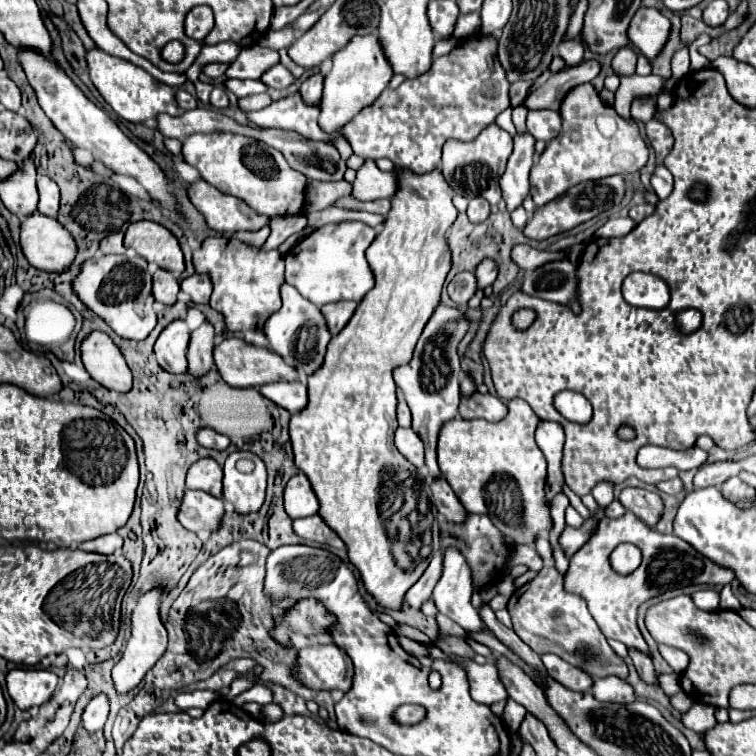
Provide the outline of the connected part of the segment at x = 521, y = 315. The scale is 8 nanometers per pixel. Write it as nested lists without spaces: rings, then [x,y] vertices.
[[[519,309],[513,317],[513,325],[517,329],[527,329],[533,321],[535,321],[535,313],[531,313],[531,309]]]

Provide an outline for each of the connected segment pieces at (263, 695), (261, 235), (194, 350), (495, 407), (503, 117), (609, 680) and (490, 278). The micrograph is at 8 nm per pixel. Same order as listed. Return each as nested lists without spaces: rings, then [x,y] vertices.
[[[255,685],[249,691],[245,691],[239,697],[235,697],[237,705],[243,705],[245,701],[255,701],[259,705],[267,705],[267,703],[273,701],[273,691],[269,687],[265,687],[265,685]]]
[[[265,225],[265,227],[259,229],[259,231],[251,231],[251,233],[247,233],[247,231],[243,231],[243,233],[233,233],[233,237],[237,237],[237,239],[243,241],[243,243],[261,247],[261,245],[267,241],[269,233],[271,233],[271,229],[269,229],[269,225]]]
[[[207,321],[197,331],[193,331],[189,341],[187,361],[189,361],[187,373],[195,379],[207,375],[215,367],[213,365],[213,327]]]
[[[475,393],[471,397],[463,397],[459,405],[459,413],[465,419],[487,419],[487,421],[501,421],[507,415],[507,405],[501,403],[499,397],[487,393]]]
[[[511,109],[503,111],[503,113],[497,117],[495,123],[497,123],[501,129],[505,129],[509,135],[515,135],[515,125],[513,125],[513,121],[511,121]]]
[[[615,675],[595,679],[591,693],[595,699],[609,701],[609,703],[631,703],[637,699],[633,693],[633,687],[625,679],[619,679]]]
[[[485,259],[485,261],[483,261],[479,267],[477,267],[475,275],[477,275],[479,289],[485,289],[487,285],[491,285],[491,283],[495,281],[495,277],[497,277],[497,265],[495,265],[495,261]]]

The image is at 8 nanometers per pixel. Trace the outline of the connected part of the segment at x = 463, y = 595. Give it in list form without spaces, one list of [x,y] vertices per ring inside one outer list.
[[[447,547],[443,559],[443,573],[435,585],[433,601],[439,613],[451,617],[469,633],[483,629],[483,621],[477,609],[471,605],[473,581],[471,581],[471,567],[467,559],[461,555],[459,549]]]

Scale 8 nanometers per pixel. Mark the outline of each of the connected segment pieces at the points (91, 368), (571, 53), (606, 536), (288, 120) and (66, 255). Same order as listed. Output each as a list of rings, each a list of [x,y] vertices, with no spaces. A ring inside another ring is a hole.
[[[93,331],[81,343],[81,357],[85,369],[99,385],[117,393],[127,393],[131,389],[131,369],[123,361],[117,345],[105,333]]]
[[[571,39],[571,41],[563,41],[557,49],[557,55],[565,61],[565,65],[579,65],[579,61],[583,61],[583,55],[585,55],[585,49],[579,41]]]
[[[627,511],[621,517],[603,517],[597,523],[591,539],[571,557],[571,565],[565,573],[565,589],[569,593],[577,593],[587,601],[589,613],[599,623],[599,629],[607,639],[617,639],[631,649],[637,649],[651,657],[649,647],[637,627],[637,611],[639,605],[647,599],[653,599],[665,591],[681,589],[687,585],[729,585],[735,579],[731,569],[725,569],[711,559],[703,557],[695,551],[687,541],[677,535],[663,535],[647,527],[639,517]],[[619,543],[633,543],[643,551],[643,563],[631,575],[619,575],[613,571],[609,563],[611,551]]]
[[[299,93],[285,97],[281,101],[275,101],[267,109],[247,113],[247,119],[263,129],[267,129],[267,127],[287,129],[287,131],[295,131],[301,137],[307,137],[311,141],[333,141],[335,147],[339,149],[343,161],[347,161],[353,155],[351,145],[347,145],[345,141],[339,141],[339,133],[333,133],[333,135],[323,133],[321,127],[317,125],[317,117],[319,117],[319,109],[305,105],[303,99],[299,97]]]
[[[31,213],[21,221],[21,249],[27,261],[41,271],[61,273],[77,255],[77,245],[53,217]]]

